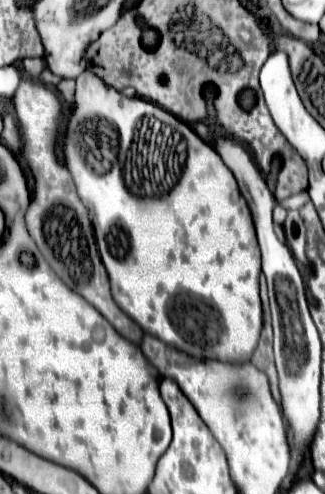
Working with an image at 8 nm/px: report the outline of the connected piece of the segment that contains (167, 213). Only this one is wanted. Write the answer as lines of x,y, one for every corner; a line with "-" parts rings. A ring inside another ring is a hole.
85,69
77,77
75,111
69,119
65,137
65,165
73,175
81,201
89,209
97,247
111,279
111,295
121,307
121,311
125,311
133,321
137,321
143,331
185,351
191,357
243,363
251,359
251,353
257,347
261,335
261,255
249,207
243,195
239,193
237,181
233,179
233,173
225,167
223,159
201,137
197,137
195,131
191,131
183,121
169,113
165,113
165,123
173,123
173,131
177,131
179,137
185,141
185,155
177,151
173,151
173,155
167,155
167,163
173,163
171,167
177,167
177,173
181,169
177,183
163,197
135,197
127,191
123,181
123,165
127,151
133,143
135,129
145,115
157,113
161,113
157,105
147,103
139,97
125,97
117,89
105,85
95,73
-
177,291
201,295
201,299
209,299
209,303
213,303
213,307
221,311
221,335
217,335
217,343
213,343
213,347
193,347
193,343
177,339
177,327
169,323
169,311
165,311
165,307
169,307
169,299
173,299

